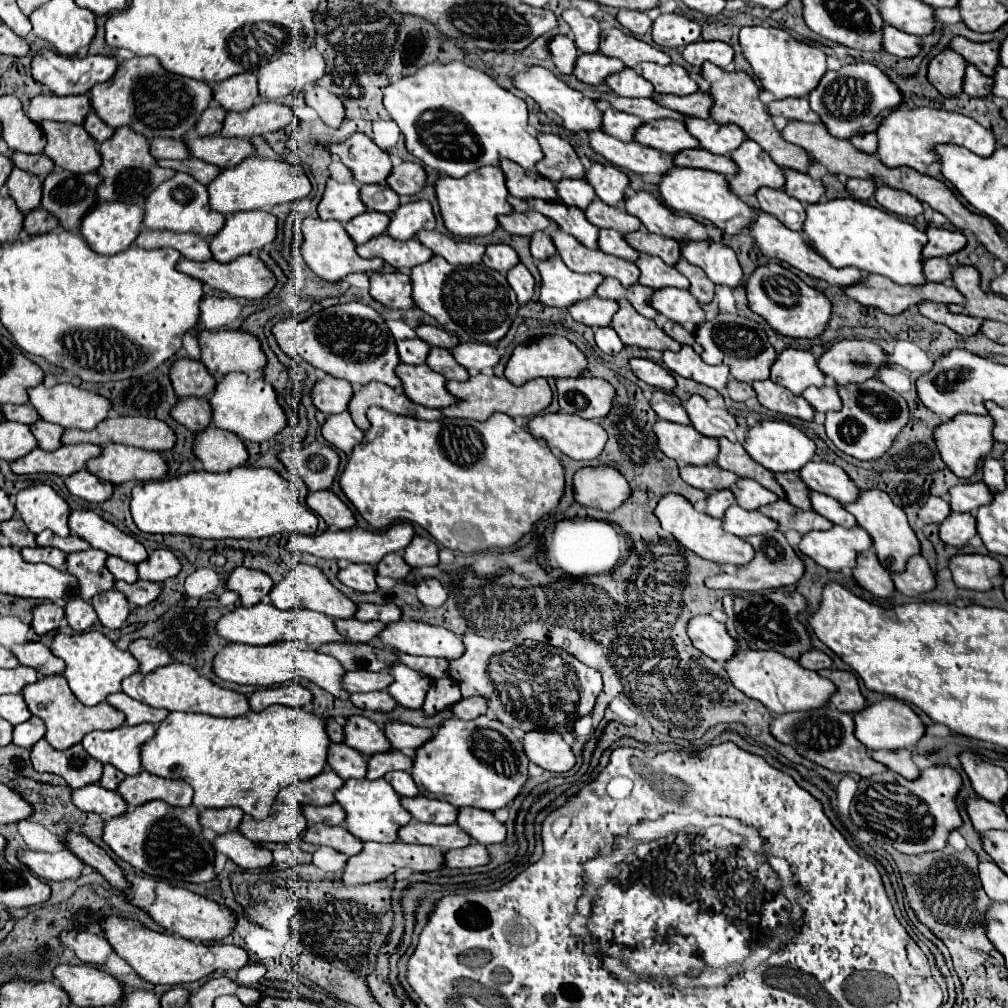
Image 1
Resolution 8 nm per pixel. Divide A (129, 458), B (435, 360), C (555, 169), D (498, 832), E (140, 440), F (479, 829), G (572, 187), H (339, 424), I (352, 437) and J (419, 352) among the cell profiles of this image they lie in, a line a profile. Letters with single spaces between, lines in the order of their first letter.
A
B
C
D F
E
G
H I
J

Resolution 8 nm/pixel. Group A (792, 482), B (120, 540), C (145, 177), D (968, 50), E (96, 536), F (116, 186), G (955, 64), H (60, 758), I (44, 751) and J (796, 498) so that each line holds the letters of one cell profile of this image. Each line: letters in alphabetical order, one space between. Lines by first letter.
A J
B E
C F
D
G
H I

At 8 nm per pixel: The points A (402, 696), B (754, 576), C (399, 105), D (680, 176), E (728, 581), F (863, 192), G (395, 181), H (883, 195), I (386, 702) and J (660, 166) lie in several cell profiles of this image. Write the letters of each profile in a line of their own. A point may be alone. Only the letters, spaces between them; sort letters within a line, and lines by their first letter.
A
B E
C
D
F
G
H
I
J

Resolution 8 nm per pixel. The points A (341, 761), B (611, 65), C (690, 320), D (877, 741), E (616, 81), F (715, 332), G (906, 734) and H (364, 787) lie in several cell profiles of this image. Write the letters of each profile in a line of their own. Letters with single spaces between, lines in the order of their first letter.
A
B
C
D G
E
F
H

